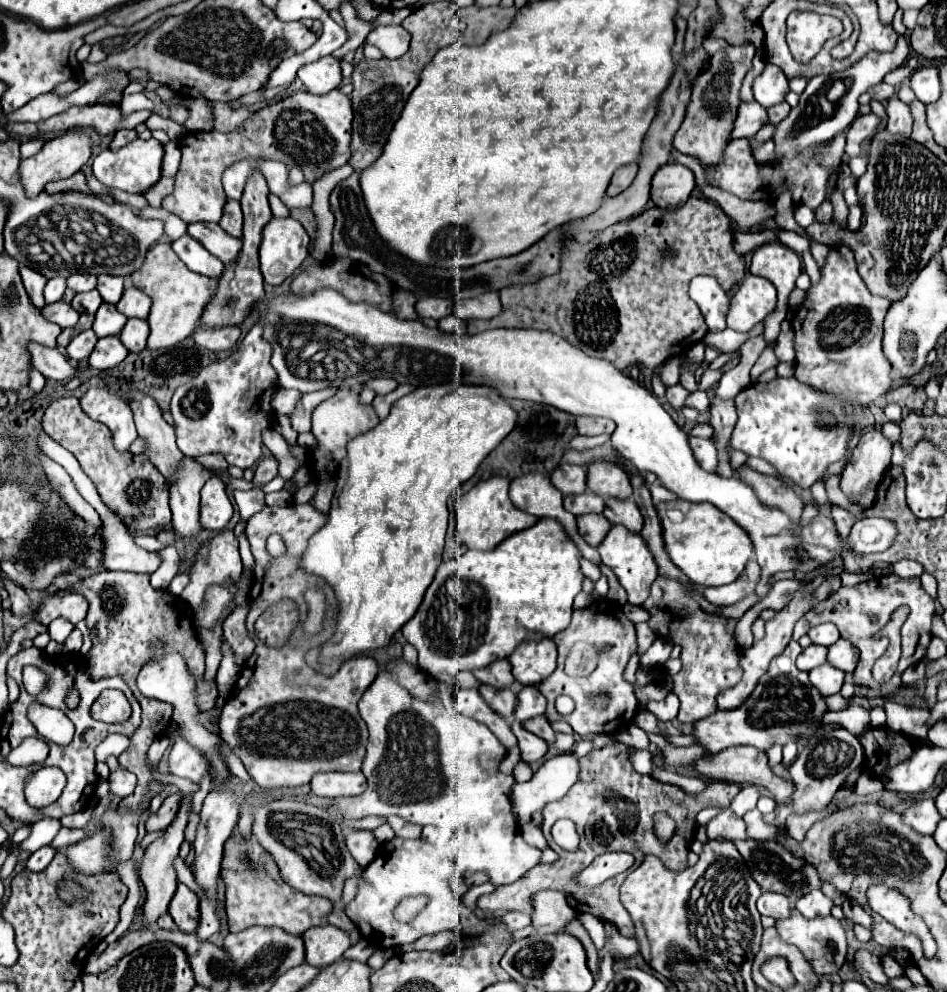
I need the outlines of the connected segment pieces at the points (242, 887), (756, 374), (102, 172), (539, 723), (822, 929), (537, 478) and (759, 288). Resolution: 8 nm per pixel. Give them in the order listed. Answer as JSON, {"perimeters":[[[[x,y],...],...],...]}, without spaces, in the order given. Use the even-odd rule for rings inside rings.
{"perimeters":[[[[255,837],[229,839],[225,843],[225,855],[221,861],[221,877],[227,885],[227,919],[229,931],[237,933],[253,925],[281,927],[287,933],[301,935],[309,927],[317,927],[323,923],[325,915],[333,909],[333,903],[325,897],[305,895],[301,891],[291,889],[279,875],[279,869],[273,857],[261,849]]],[[[765,349],[761,355],[759,355],[759,359],[757,359],[757,363],[751,367],[751,383],[757,383],[757,379],[761,377],[761,373],[765,373],[767,369],[771,369],[771,367],[777,367],[777,357],[775,357],[775,353],[773,353],[773,349]]],[[[157,139],[149,141],[131,141],[121,149],[103,149],[93,161],[95,177],[113,189],[121,189],[127,193],[145,193],[149,187],[161,179],[161,161],[163,161],[163,145]]],[[[541,715],[541,717],[535,717],[535,719],[525,721],[525,723],[523,723],[523,727],[525,727],[527,731],[535,733],[537,737],[541,737],[543,741],[547,741],[549,745],[551,745],[551,743],[555,743],[555,731],[551,729],[549,721],[547,721],[543,715]]],[[[793,909],[793,917],[785,921],[777,921],[777,931],[783,941],[795,945],[801,949],[805,959],[813,965],[817,975],[825,973],[837,973],[847,957],[847,941],[845,941],[845,929],[835,917],[817,917],[817,919],[805,919],[801,913]]],[[[527,473],[519,479],[513,479],[509,487],[509,497],[517,509],[529,515],[535,515],[539,519],[555,519],[565,529],[565,533],[569,533],[569,539],[575,541],[585,559],[589,559],[595,565],[601,563],[597,549],[589,547],[577,533],[575,515],[565,511],[563,495],[551,485],[551,481],[543,473]]],[[[747,275],[729,303],[727,327],[739,333],[749,333],[777,305],[777,291],[771,281],[757,275]]]]}

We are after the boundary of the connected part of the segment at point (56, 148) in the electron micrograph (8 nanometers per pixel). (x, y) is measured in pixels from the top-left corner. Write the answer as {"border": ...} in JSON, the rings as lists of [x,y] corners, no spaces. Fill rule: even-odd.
{"border":[[[67,131],[65,135],[47,141],[37,155],[23,159],[19,163],[19,181],[25,189],[25,195],[37,197],[49,181],[59,181],[59,179],[71,177],[87,163],[89,157],[91,157],[91,139],[85,131]]]}

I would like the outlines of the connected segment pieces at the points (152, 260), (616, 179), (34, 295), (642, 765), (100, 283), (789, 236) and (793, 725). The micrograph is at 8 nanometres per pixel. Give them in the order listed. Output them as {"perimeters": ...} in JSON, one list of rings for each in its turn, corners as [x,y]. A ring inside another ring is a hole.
{"perimeters":[[[[157,243],[149,249],[143,267],[137,269],[137,273],[131,273],[131,283],[147,297],[151,297],[151,313],[147,317],[147,323],[151,327],[147,341],[149,349],[173,347],[185,337],[189,337],[217,287],[217,279],[209,279],[205,275],[189,271],[167,243]]],[[[629,163],[629,165],[623,165],[619,167],[615,173],[613,173],[613,179],[609,183],[609,189],[607,189],[607,195],[619,195],[621,191],[625,191],[633,179],[637,175],[637,163]]],[[[21,265],[21,267],[19,267],[19,271],[21,271],[23,285],[25,285],[25,289],[27,289],[27,293],[29,293],[31,301],[33,301],[33,305],[35,305],[37,309],[43,309],[43,307],[45,307],[43,287],[45,287],[47,279],[45,279],[45,277],[41,277],[41,273],[35,273],[33,269],[29,269],[29,267],[25,267],[25,265]]],[[[629,747],[629,761],[631,761],[631,765],[637,773],[649,775],[649,771],[651,771],[651,753],[649,753],[649,749]]],[[[99,275],[97,277],[97,291],[101,293],[105,303],[117,303],[123,295],[123,277],[115,275]]],[[[779,231],[779,241],[781,241],[783,245],[787,245],[789,249],[797,251],[799,255],[801,255],[803,251],[809,251],[809,249],[811,249],[811,239],[803,237],[803,235],[799,235],[799,233],[793,233],[793,231]]],[[[791,641],[787,649],[775,657],[769,665],[769,671],[759,679],[755,691],[749,699],[733,711],[717,711],[697,723],[693,723],[695,745],[703,747],[709,753],[719,753],[727,747],[753,745],[761,751],[767,751],[773,743],[785,745],[787,739],[799,739],[801,735],[811,735],[817,729],[817,721],[825,713],[823,695],[809,683],[807,673],[795,667],[795,659],[801,653],[801,645]]]]}

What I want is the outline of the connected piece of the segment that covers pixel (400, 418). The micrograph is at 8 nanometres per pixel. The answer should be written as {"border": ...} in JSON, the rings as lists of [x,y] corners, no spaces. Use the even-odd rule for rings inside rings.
{"border":[[[444,383],[443,385],[433,385],[433,387],[417,387],[415,391],[411,391],[409,395],[401,397],[399,401],[395,401],[391,405],[391,413],[387,419],[383,419],[377,427],[373,427],[371,431],[351,439],[347,443],[347,461],[349,461],[349,475],[347,475],[347,483],[343,487],[343,491],[339,493],[337,497],[337,509],[331,509],[329,511],[329,517],[327,517],[327,523],[317,531],[313,533],[313,537],[309,539],[309,545],[299,561],[299,567],[311,575],[317,575],[321,579],[325,579],[325,583],[335,591],[335,597],[337,597],[337,625],[335,625],[335,631],[333,635],[321,645],[321,653],[319,653],[319,667],[317,667],[317,673],[325,675],[325,677],[331,677],[333,673],[337,673],[341,669],[341,665],[351,659],[351,657],[359,657],[359,655],[365,655],[369,651],[375,651],[379,647],[385,647],[389,645],[391,637],[415,615],[415,611],[419,609],[421,601],[423,601],[423,595],[427,591],[427,587],[431,585],[433,581],[433,575],[441,563],[441,553],[443,553],[443,545],[445,545],[445,531],[447,531],[447,499],[449,495],[459,487],[463,485],[465,481],[469,481],[479,463],[503,441],[503,437],[515,427],[515,421],[517,421],[517,411],[507,403],[503,401],[503,397],[495,391],[495,389],[489,389],[489,387],[473,387],[473,385],[461,385],[456,383],[454,389],[451,390],[453,383]]]}

